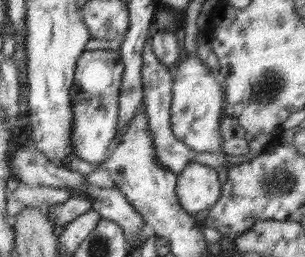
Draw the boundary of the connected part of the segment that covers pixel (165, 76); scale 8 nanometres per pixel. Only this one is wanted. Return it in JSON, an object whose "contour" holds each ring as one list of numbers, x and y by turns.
{"contour":[[151,35,145,39,142,48,142,85,143,98,142,108,144,108,147,127,151,132,151,139,155,145,155,157,157,163,169,171,179,174,191,163,192,150,181,142,181,140,173,136,170,124,170,106,172,103,172,82,174,79,173,72,170,71,169,65,163,64,152,51,152,37]]}

